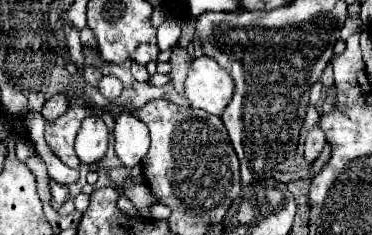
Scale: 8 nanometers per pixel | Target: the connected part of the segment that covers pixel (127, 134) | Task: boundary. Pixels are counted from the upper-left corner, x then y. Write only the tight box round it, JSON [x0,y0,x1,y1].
[115,112,149,168]

